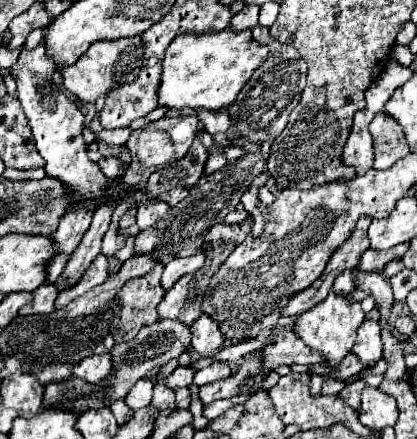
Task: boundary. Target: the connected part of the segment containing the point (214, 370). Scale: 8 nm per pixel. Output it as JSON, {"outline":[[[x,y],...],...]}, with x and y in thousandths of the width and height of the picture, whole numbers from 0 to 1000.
{"outline":[[[513,825],[513,829],[504,829],[499,838],[484,838],[484,843],[470,847],[470,856],[465,856],[465,875],[475,875],[475,879],[504,875],[504,870],[547,861],[552,847],[556,847],[556,838],[552,838],[547,825]]]}

